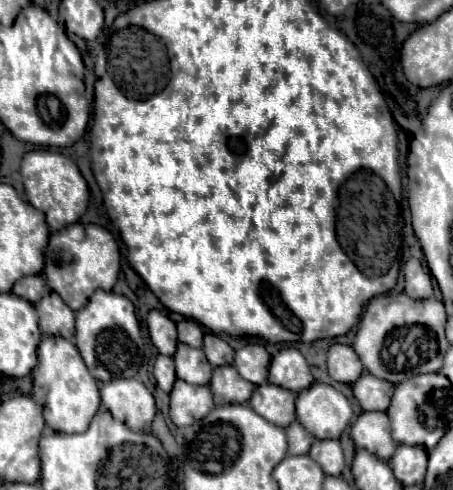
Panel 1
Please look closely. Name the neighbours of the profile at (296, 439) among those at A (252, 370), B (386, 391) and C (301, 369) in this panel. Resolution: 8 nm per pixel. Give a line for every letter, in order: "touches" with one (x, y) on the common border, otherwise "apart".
A: apart
B: apart
C: apart

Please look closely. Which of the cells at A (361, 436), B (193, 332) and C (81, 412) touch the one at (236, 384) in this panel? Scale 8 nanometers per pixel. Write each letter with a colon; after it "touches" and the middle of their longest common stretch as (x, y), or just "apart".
A: apart
B: apart
C: apart

